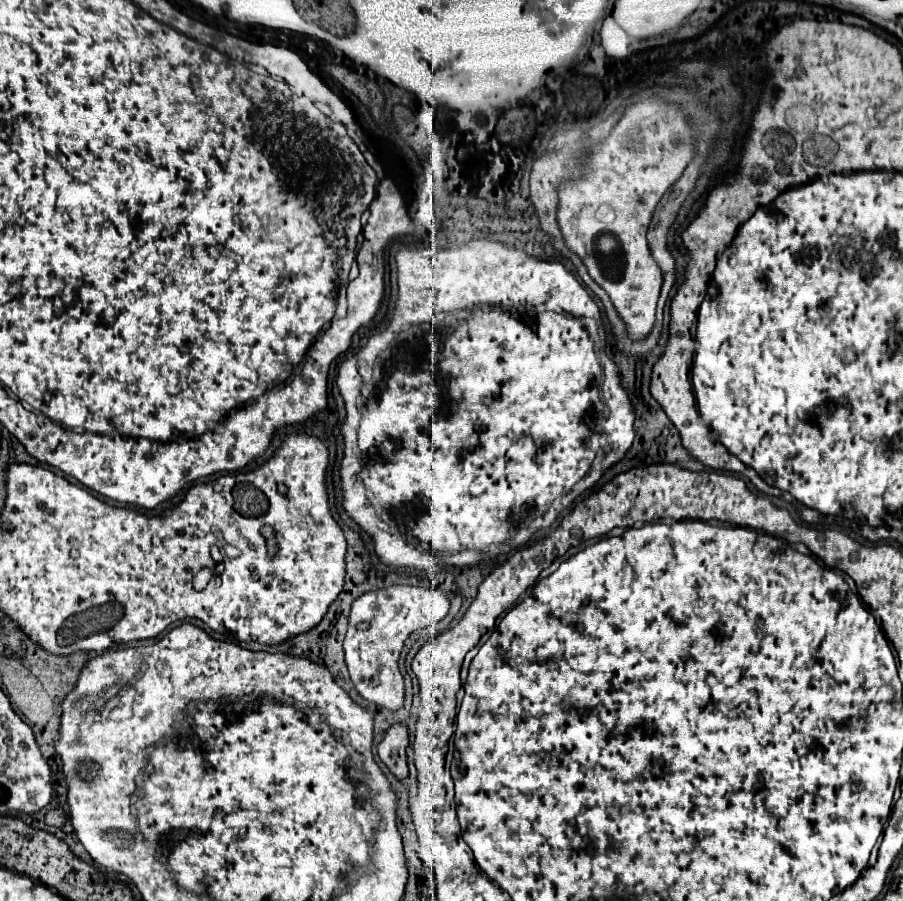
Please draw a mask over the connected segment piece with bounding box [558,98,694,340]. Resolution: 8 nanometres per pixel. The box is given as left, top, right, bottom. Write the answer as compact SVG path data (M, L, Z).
M640 100L626 108L622 120L616 124L612 134L594 148L590 160L590 174L582 180L568 182L560 188L558 224L570 250L574 250L586 264L588 274L608 292L620 318L628 326L632 340L642 340L654 326L656 302L662 286L662 272L654 262L648 244L646 230L656 204L662 194L680 178L688 162L694 158L694 138L680 110L660 100Z

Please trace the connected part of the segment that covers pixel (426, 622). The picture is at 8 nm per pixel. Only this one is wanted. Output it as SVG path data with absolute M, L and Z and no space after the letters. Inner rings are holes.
M388 586L376 592L366 592L354 600L344 652L350 678L364 700L392 712L402 706L404 678L398 670L400 650L412 632L438 624L448 614L448 608L450 602L440 590L420 586Z

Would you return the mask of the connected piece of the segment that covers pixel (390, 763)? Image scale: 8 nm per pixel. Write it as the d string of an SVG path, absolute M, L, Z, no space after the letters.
M394 724L384 740L378 744L378 756L382 764L398 778L404 780L408 776L406 766L406 748L408 748L408 730L404 724Z

